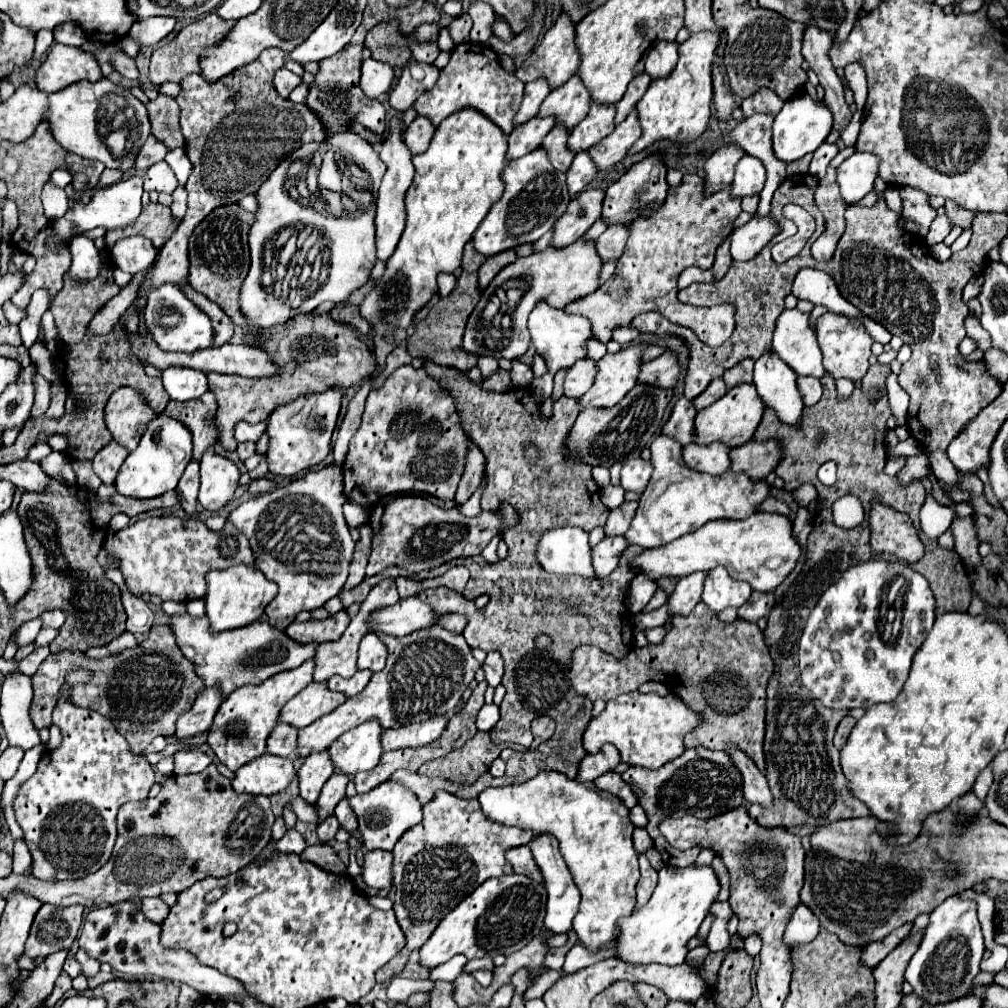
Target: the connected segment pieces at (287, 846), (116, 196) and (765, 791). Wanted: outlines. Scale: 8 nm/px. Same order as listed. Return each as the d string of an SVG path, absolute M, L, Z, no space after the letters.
M289 828L285 832L285 836L273 844L273 848L279 852L295 852L295 854L301 854L305 850L305 846L307 846L305 838L295 828Z
M131 176L127 180L121 180L109 188L101 188L93 194L89 204L75 204L73 208L67 210L67 214L63 218L59 218L53 228L57 230L57 234L69 234L69 228L75 226L79 230L93 230L93 228L105 228L105 230L119 230L125 228L129 224L133 224L137 220L137 216L141 214L141 194L143 194L143 178L139 176Z
M727 750L727 754L733 758L733 762L739 766L741 774L743 774L743 796L745 800L751 804L761 804L761 806L771 806L773 804L773 796L767 784L765 774L755 766L755 762L751 762L751 758L747 758L747 754L743 754L741 750Z

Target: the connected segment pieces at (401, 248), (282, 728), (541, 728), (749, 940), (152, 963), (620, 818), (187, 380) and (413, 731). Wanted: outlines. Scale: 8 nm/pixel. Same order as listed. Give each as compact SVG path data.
M463 108L457 114L451 114L451 118L445 118L431 140L431 146L413 158L415 162L415 178L405 194L405 206L407 206L407 220L403 236L395 248L395 254L387 260L385 274L377 280L377 286L365 296L359 310L361 316L367 318L373 326L373 334L379 334L385 338L387 334L393 334L397 326L407 328L411 324L413 314L429 302L429 298L437 290L437 274L439 272L453 272L461 266L461 256L465 244L471 240L473 232L505 190L503 186L503 170L507 166L507 136L495 122L491 122L485 114L481 114L475 108Z
M279 724L271 732L271 738L267 740L267 752L287 758L297 750L297 728L291 724Z
M537 716L533 720L533 724L531 724L531 730L533 730L535 740L533 740L533 744L531 744L529 749L534 750L539 744L543 744L545 740L549 740L553 736L553 732L555 732L555 720L549 718L549 716Z
M751 934L751 936L747 936L747 938L743 938L743 948L751 954L751 956L757 956L759 954L759 950L761 950L761 938L759 938L759 934Z
M121 902L105 908L95 908L87 914L85 924L79 934L79 946L95 960L111 964L113 970L123 972L123 974L153 974L159 978L167 978L173 982L183 982L205 996L211 998L247 998L251 996L245 990L245 984L239 982L237 978L229 978L221 974L219 970L211 966L199 964L187 950L167 950L159 944L159 932L161 926L147 920L137 904L133 902Z
M541 772L529 782L523 784L511 784L511 786L497 786L497 788L485 788L477 796L483 814L487 818L499 822L499 824L513 824L521 826L533 832L533 836L539 834L551 834L559 842L561 856L581 892L581 906L573 920L573 928L577 932L579 942L589 952L599 952L611 940L619 934L619 918L631 916L635 910L635 884L639 880L639 864L637 864L637 852L633 848L633 822L629 818L629 808L623 804L623 800L611 792L595 788L593 782L577 782L561 772Z
M171 366L163 372L163 386L173 400L193 400L201 398L207 390L207 376L199 370Z
M435 716L427 722L417 722L409 724L399 730L385 730L383 732L383 748L387 750L397 750L397 748L417 748L417 746L427 746L433 740L441 736L441 730L445 728L449 716Z

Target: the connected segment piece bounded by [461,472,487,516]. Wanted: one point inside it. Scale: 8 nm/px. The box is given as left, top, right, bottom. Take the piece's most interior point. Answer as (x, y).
(472, 506)

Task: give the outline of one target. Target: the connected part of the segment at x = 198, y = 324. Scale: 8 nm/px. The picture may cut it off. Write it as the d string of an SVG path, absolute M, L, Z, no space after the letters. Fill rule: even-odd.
M175 284L159 286L149 294L145 322L155 342L161 346L161 350L167 350L167 352L195 352L195 350L213 346L213 340L215 340L211 318L203 310L199 310ZM167 318L175 318L175 324L167 324Z

